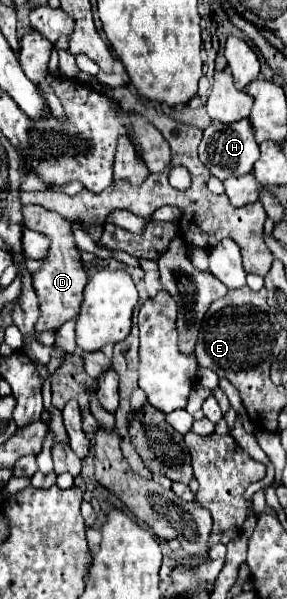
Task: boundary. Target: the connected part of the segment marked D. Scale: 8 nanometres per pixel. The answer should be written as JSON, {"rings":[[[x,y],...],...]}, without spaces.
{"rings":[[[27,205],[23,207],[23,225],[27,229],[39,231],[51,237],[49,255],[43,259],[43,267],[33,275],[33,287],[39,297],[39,309],[41,309],[41,317],[35,325],[35,331],[37,333],[57,331],[63,323],[67,323],[69,319],[75,319],[81,311],[83,289],[87,283],[85,265],[79,261],[79,251],[75,247],[73,233],[71,233],[71,223],[65,221],[61,215],[47,211],[41,205]]]}

